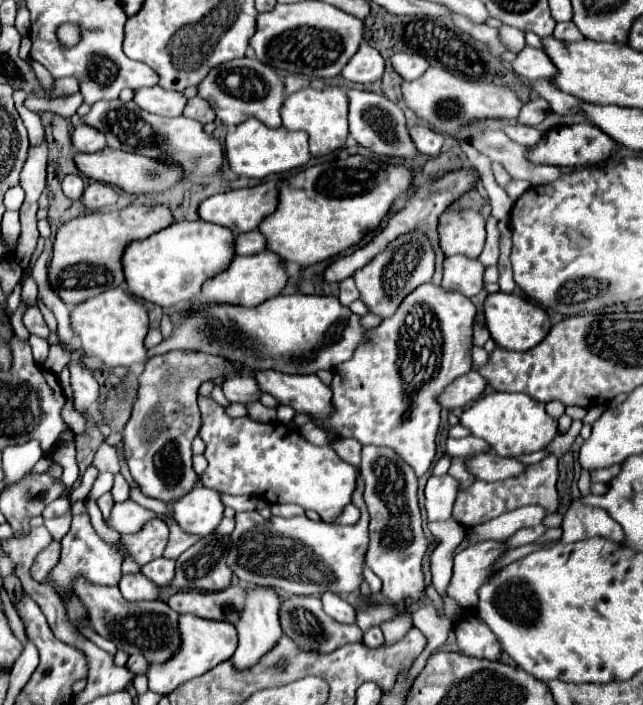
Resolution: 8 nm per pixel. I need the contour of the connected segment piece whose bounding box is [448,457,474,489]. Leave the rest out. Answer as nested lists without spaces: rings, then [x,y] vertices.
[[[454,457],[452,459],[452,467],[450,467],[450,475],[454,475],[458,481],[460,481],[460,489],[466,489],[470,483],[474,483],[474,477],[466,471],[466,467],[464,467],[464,459],[460,459],[460,457]]]

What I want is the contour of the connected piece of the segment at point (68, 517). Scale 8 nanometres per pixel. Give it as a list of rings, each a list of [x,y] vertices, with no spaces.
[[[68,511],[66,515],[62,515],[62,517],[56,517],[56,519],[50,519],[50,521],[44,521],[46,529],[50,531],[50,535],[52,535],[56,541],[60,541],[60,539],[68,533],[70,523],[72,523],[72,513],[70,513],[70,511]]]

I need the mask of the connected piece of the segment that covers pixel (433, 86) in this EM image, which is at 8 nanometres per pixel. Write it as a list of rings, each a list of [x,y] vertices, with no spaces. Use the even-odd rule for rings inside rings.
[[[428,67],[420,79],[404,81],[402,97],[408,109],[412,109],[430,127],[438,129],[444,137],[458,137],[460,129],[472,121],[516,119],[522,107],[522,101],[508,87],[492,87],[486,83],[466,81],[438,67]]]

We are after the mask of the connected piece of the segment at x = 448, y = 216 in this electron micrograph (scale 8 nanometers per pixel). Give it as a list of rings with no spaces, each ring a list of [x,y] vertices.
[[[446,211],[438,221],[440,249],[444,257],[464,255],[476,259],[486,241],[484,219],[478,211]]]

